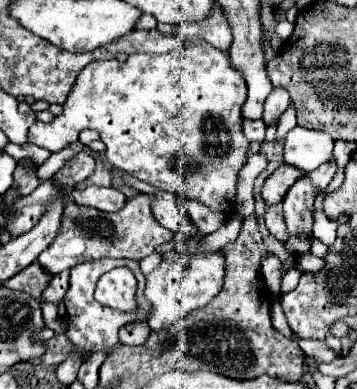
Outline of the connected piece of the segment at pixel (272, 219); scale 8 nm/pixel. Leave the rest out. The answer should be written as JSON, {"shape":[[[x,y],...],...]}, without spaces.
{"shape":[[[269,205],[265,209],[265,223],[267,223],[267,229],[273,237],[277,237],[279,241],[287,241],[289,239],[289,233],[287,233],[287,225],[283,221],[283,209],[281,205]]]}

